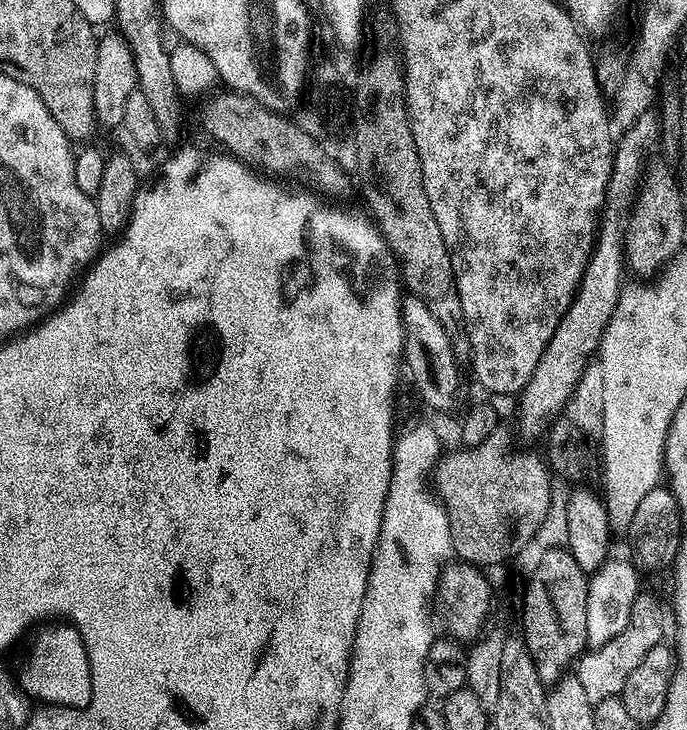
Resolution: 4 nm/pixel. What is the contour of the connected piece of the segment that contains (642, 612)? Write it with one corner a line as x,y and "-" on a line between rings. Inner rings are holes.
641,590
630,606
630,622
626,622
626,630
610,638
610,642
606,642
601,648
585,651
579,657
574,675
578,682
582,682
586,698
590,698
592,705
606,702
606,698
619,696
626,686
626,678
630,678
630,674
638,667
638,662
642,662
642,658
646,658
647,652
654,650
654,646
665,643
664,612
666,616
665,601
663,604
654,593

